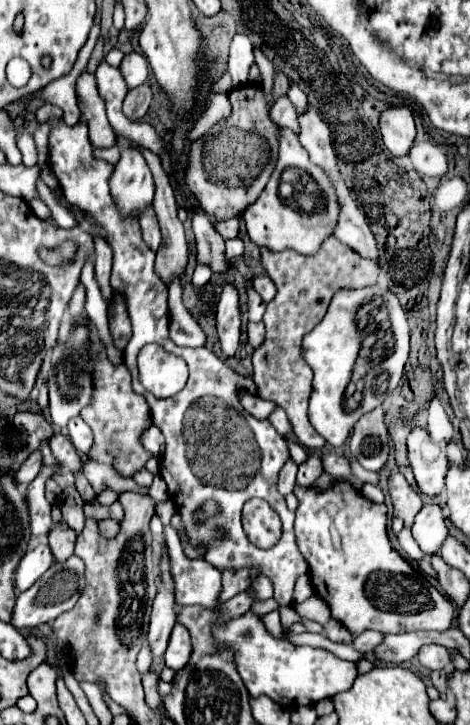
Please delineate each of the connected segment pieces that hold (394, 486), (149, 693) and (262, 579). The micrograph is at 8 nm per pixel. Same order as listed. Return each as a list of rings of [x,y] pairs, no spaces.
[[[392,473],[388,479],[388,485],[390,485],[392,503],[394,503],[394,517],[402,517],[404,527],[412,527],[416,513],[424,505],[420,491],[410,487],[402,473]]]
[[[146,671],[146,673],[142,675],[142,685],[144,685],[146,701],[148,701],[152,707],[158,707],[158,703],[160,703],[158,683],[160,683],[160,675],[158,675],[156,671]]]
[[[258,575],[256,581],[250,585],[250,589],[256,591],[258,599],[270,599],[274,595],[274,585],[266,575]]]

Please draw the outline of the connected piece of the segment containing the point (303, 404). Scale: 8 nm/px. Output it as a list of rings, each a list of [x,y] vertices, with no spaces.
[[[334,237],[326,239],[326,243],[322,243],[320,251],[314,257],[298,255],[296,251],[280,251],[278,255],[262,251],[262,263],[278,293],[272,303],[268,303],[268,309],[264,313],[266,341],[252,355],[252,379],[262,399],[274,401],[286,411],[296,441],[308,449],[322,449],[326,441],[314,431],[308,421],[312,369],[302,355],[302,337],[324,319],[336,291],[374,285],[378,281],[380,269],[374,267],[374,263],[358,257],[356,251],[350,251],[350,247],[338,243],[338,239]]]

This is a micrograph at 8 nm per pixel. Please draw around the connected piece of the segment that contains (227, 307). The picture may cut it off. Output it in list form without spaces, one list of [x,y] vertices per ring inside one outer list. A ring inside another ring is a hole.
[[[222,283],[220,301],[216,307],[216,329],[220,337],[220,347],[224,357],[234,357],[240,345],[240,295],[234,283]]]

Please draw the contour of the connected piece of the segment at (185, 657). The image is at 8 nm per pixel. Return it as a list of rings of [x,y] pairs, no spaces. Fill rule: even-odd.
[[[176,623],[174,629],[172,629],[172,635],[170,635],[170,643],[168,643],[168,649],[164,653],[164,659],[166,659],[166,667],[174,669],[174,671],[180,671],[182,667],[186,667],[186,663],[190,661],[190,655],[192,655],[192,641],[190,641],[190,633],[184,625]]]

